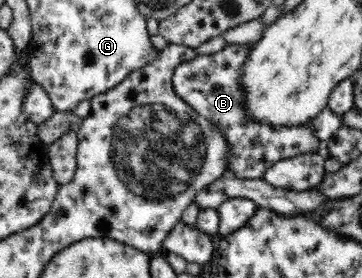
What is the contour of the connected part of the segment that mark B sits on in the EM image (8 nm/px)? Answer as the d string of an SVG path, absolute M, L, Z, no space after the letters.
M254 43L225 44L218 52L195 56L185 60L174 71L172 83L174 92L194 110L195 113L211 121L220 129L224 142L228 145L226 157L227 175L235 178L264 178L267 170L285 158L303 153L317 153L319 136L315 134L313 119L299 125L273 127L265 120L257 120L245 105L246 85L242 81L243 67L249 61Z

